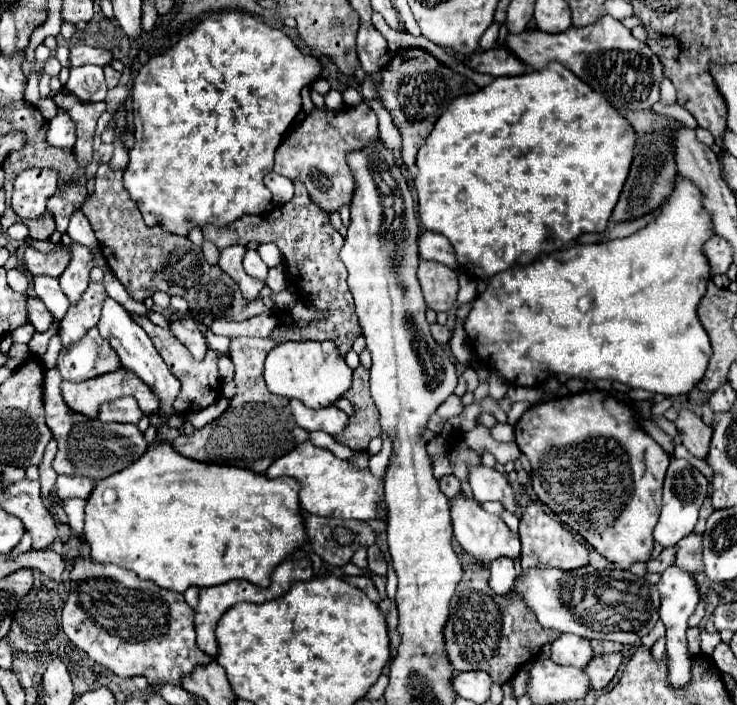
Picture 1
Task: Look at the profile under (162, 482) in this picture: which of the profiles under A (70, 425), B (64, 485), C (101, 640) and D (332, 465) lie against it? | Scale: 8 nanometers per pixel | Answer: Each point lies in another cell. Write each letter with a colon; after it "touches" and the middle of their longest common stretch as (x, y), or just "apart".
A: touches (125, 467)
B: touches (91, 491)
C: touches (127, 569)
D: touches (295, 480)

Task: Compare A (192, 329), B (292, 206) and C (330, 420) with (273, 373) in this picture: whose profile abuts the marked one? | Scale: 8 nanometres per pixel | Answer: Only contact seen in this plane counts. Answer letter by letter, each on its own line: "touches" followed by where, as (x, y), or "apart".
A: apart
B: touches (315, 340)
C: touches (310, 406)

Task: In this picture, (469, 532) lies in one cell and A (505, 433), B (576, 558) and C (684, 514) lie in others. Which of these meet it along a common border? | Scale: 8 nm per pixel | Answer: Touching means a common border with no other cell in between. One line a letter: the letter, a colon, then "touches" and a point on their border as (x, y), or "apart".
A: apart
B: touches (520, 545)
C: apart

